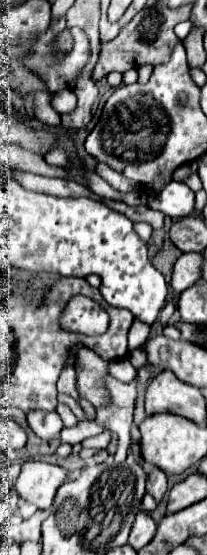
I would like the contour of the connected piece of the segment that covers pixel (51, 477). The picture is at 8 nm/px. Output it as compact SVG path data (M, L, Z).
M24 462L16 480L16 492L26 502L36 504L40 510L52 506L58 486L66 480L66 470L44 462Z

